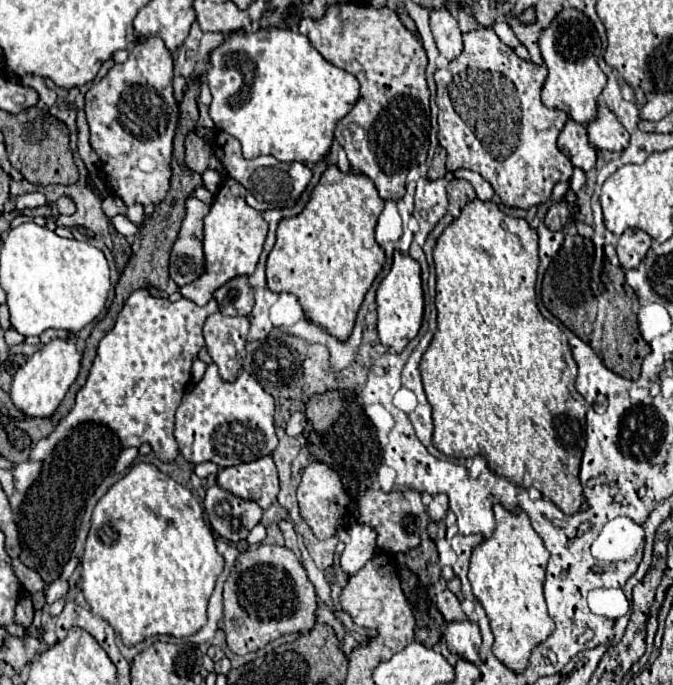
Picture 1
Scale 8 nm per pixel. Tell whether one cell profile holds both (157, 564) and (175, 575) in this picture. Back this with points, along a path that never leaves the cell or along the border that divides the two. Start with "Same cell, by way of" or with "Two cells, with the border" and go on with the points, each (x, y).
Same cell, by way of (168, 566)

